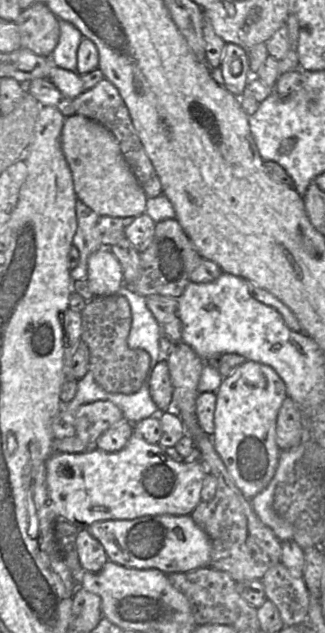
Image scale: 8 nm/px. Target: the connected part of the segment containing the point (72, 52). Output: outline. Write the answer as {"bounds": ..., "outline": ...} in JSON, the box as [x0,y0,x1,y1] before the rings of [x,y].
{"bounds":[50,20,83,70],"outline":[[[59,20],[59,41],[50,59],[59,68],[77,70],[77,51],[83,39],[82,33],[71,23]]]}

